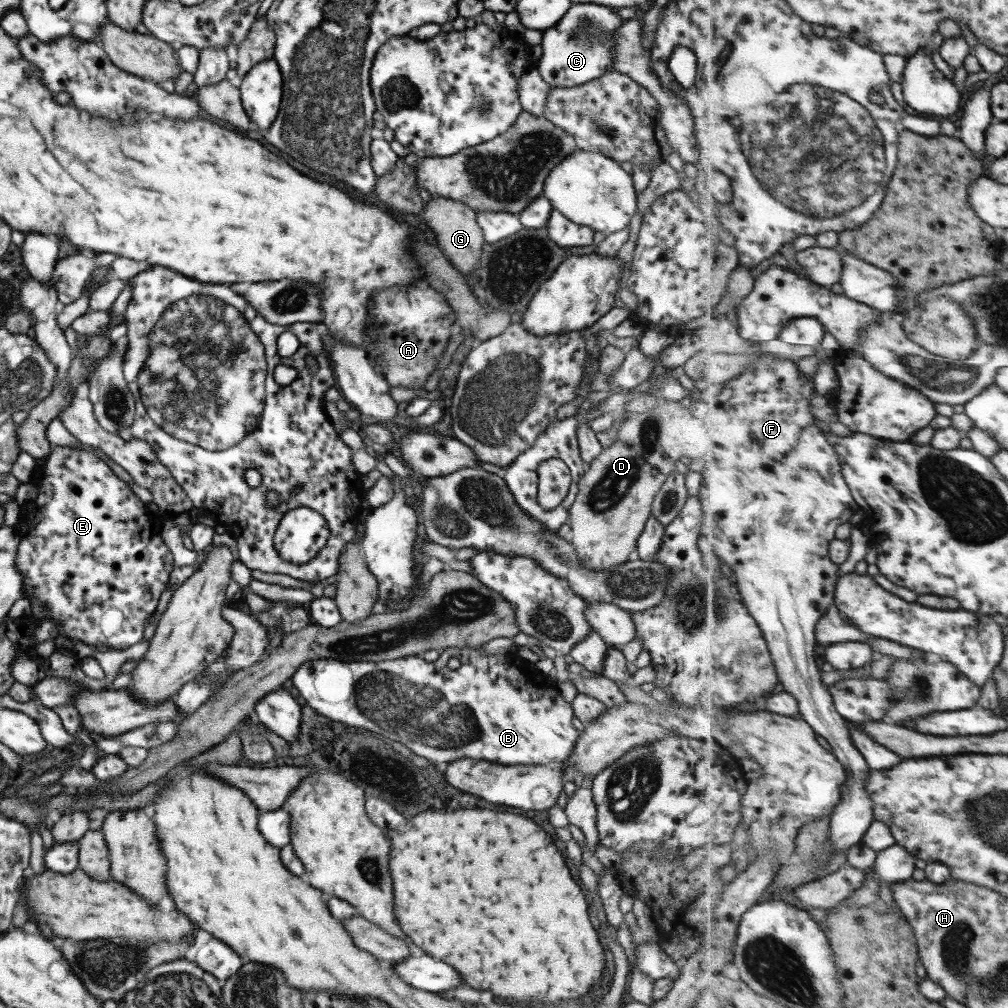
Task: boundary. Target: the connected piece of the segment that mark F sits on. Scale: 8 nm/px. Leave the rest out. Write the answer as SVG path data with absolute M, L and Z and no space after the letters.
M764 354L763 357L758 356L758 358L760 358L760 360L755 365L752 365L749 371L743 372L741 376L729 380L727 384L721 387L714 388L701 377L698 378L695 384L695 387L699 391L698 412L704 432L709 434L714 432L717 441L715 452L713 450L704 451L704 454L692 465L692 489L699 499L699 504L701 505L700 509L703 513L703 526L699 528L698 538L701 543L705 543L706 554L713 554L713 551L717 552L718 558L721 559L722 564L725 564L728 572L732 574L739 585L739 590L741 591L741 595L743 595L743 599L745 599L748 610L753 615L753 618L757 620L757 623L760 624L761 630L764 632L764 637L768 641L768 647L772 652L773 660L776 663L776 670L784 690L787 693L793 694L798 700L800 708L799 716L808 721L808 723L816 729L817 734L821 735L829 742L832 751L836 754L837 758L839 758L841 764L845 764L845 768L849 771L849 780L845 783L843 800L836 806L836 812L830 820L833 844L831 854L842 852L842 854L847 856L849 850L852 850L857 844L863 842L864 836L868 833L868 829L872 827L873 822L877 819L876 804L874 804L872 796L869 795L868 788L865 787L867 778L869 778L869 763L867 763L867 759L865 759L863 753L857 749L856 744L853 743L852 729L848 726L849 720L840 712L837 712L836 701L833 700L832 693L829 692L829 686L821 682L820 661L817 655L815 655L815 645L818 644L816 639L817 627L820 624L820 620L827 614L829 606L831 606L836 599L836 586L840 578L837 576L837 574L839 574L839 565L831 560L830 544L832 540L835 540L835 530L837 530L837 526L841 526L841 524L845 524L845 522L850 522L855 512L857 512L861 506L857 504L857 501L852 495L852 489L848 481L845 480L840 454L836 451L836 447L826 434L817 426L817 418L811 414L809 401L813 395L817 394L814 381L805 378L804 374L801 373L796 366L796 360L779 360L772 354Z

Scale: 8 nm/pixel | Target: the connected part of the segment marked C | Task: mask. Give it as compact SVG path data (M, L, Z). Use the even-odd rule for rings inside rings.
M572 3L557 24L541 31L541 56L534 67L551 88L575 87L609 71L613 63L611 35L621 27L623 19L613 7Z

